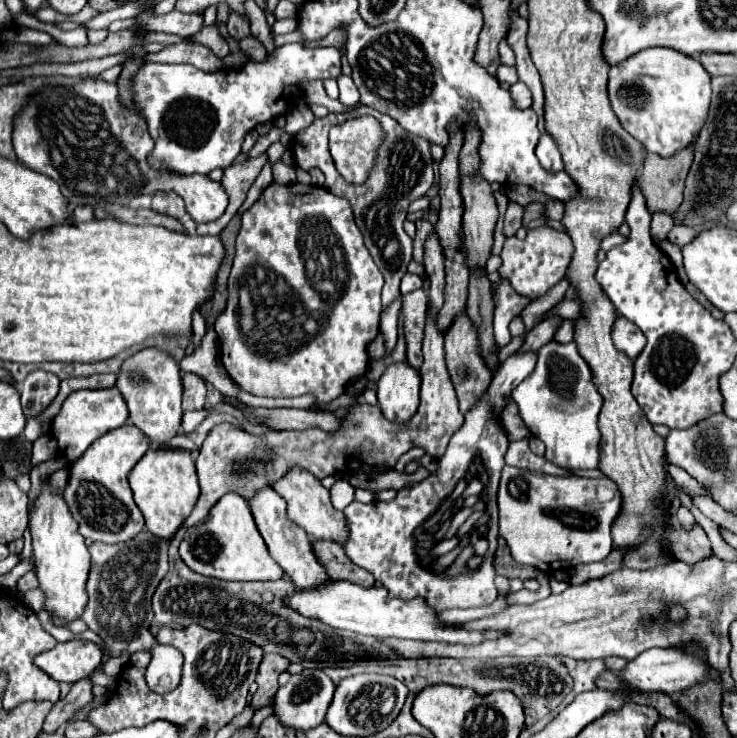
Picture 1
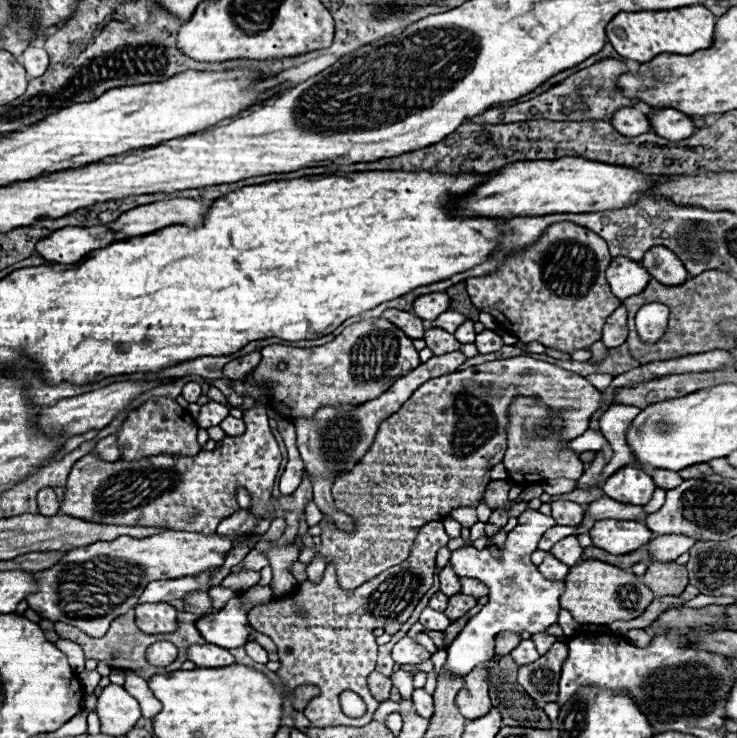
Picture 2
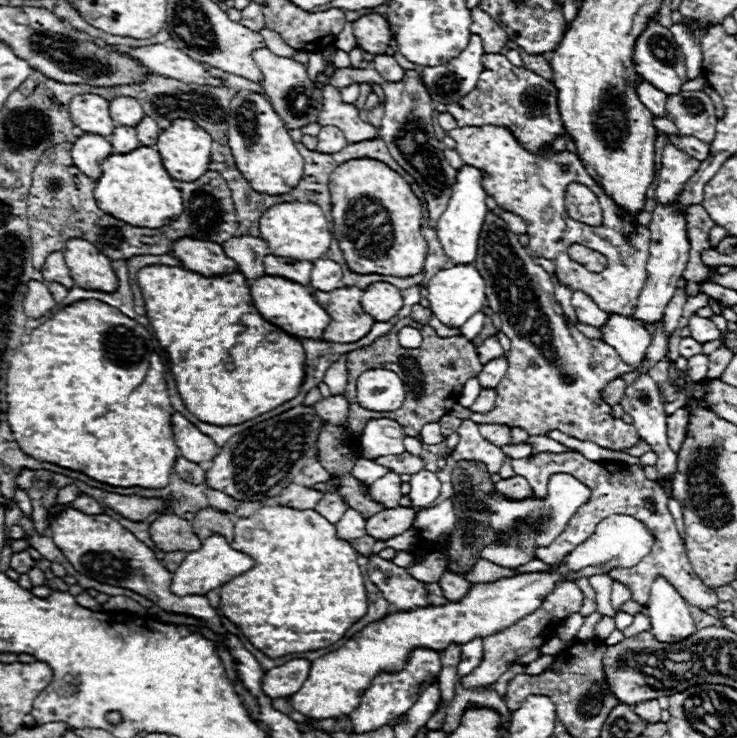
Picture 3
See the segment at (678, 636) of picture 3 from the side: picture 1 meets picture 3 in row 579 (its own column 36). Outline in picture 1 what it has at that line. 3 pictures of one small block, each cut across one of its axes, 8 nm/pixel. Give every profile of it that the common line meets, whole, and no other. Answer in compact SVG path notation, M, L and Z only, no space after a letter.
M70 640L56 644L52 650L34 658L34 664L58 682L74 684L90 676L102 662L104 652L98 644L88 640Z

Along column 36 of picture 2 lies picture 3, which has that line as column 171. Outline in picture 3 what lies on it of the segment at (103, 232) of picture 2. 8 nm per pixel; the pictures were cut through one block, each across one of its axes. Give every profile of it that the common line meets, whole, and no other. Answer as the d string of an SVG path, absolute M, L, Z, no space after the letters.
M180 238L170 244L170 252L174 254L174 258L186 264L188 270L198 272L202 276L218 276L238 270L236 262L230 262L230 258L226 258L222 246L210 240Z

